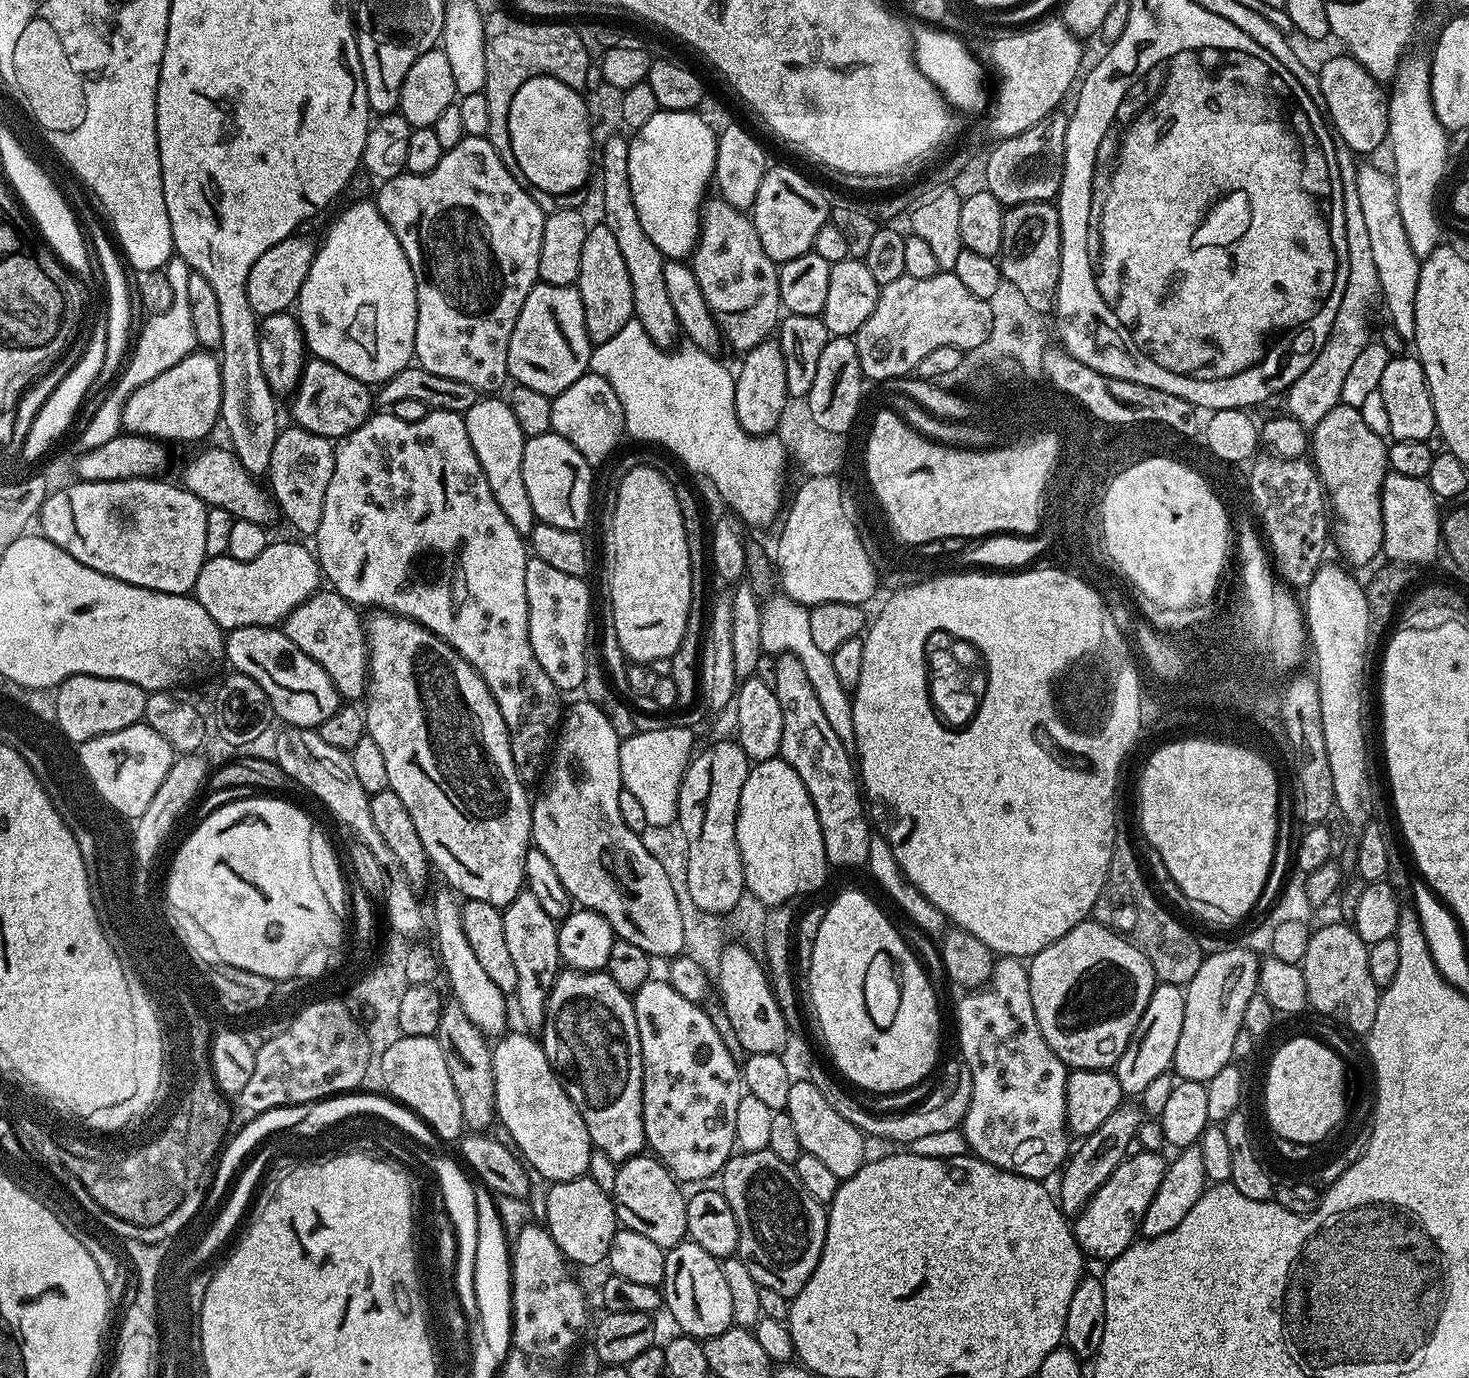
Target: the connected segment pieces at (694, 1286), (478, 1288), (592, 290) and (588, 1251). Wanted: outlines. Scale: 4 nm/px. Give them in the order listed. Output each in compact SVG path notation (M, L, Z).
M685 1239L683 1244L667 1249L662 1304L666 1312L668 1308L669 1314L676 1319L680 1327L677 1329L683 1335L707 1338L733 1327L730 1289L726 1286L726 1278L722 1278L720 1265L717 1257L706 1254L706 1250L693 1240Z
M481 1183L476 1189L476 1261L474 1262L474 1294L478 1294L478 1314L482 1314L479 1326L487 1332L488 1340L496 1348L504 1348L504 1336L512 1336L512 1261L510 1237L498 1218L493 1193Z
M603 223L588 229L586 242L582 242L582 270L578 270L575 287L580 289L582 314L586 314L586 334L593 345L614 338L626 322L634 318L634 286L630 286L630 273L618 250L614 233Z
M588 1176L557 1181L549 1188L544 1222L565 1259L573 1265L603 1265L607 1261L613 1236L618 1231L616 1209L611 1195L606 1194Z

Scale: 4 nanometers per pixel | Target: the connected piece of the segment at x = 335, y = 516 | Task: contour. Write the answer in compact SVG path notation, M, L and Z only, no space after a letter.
M431 410L418 422L402 422L402 418L394 418L391 411L373 414L368 417L358 430L340 437L334 444L334 474L330 474L330 486L326 486L326 506L322 506L322 526L318 526L314 537L314 551L320 562L323 579L330 583L331 591L346 598L357 606L365 604L368 610L376 609L395 612L428 628L438 638L447 642L466 662L474 666L474 670L486 682L490 694L494 694L494 702L502 710L502 718L508 727L508 737L512 743L514 766L521 780L531 782L545 775L550 753L554 748L554 737L562 720L562 693L550 682L546 670L534 658L534 650L530 646L530 626L528 625L528 603L526 602L526 566L530 559L525 537L510 526L506 514L502 514L498 502L494 502L494 494L490 494L490 482L486 482L486 474L482 474L482 466L474 454L474 446L470 446L470 438L466 434L466 422L458 412L433 412Z

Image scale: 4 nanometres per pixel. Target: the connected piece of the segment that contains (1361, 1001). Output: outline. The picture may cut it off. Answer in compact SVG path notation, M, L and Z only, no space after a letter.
M1335 923L1316 928L1306 946L1302 967L1308 1008L1345 1024L1352 1032L1367 1034L1374 1026L1374 1014L1378 1014L1381 989L1377 988L1374 978L1370 978L1368 945L1358 938L1351 923Z

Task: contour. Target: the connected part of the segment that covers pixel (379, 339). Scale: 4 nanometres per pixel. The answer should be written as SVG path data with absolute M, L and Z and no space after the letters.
M371 199L360 200L333 218L324 241L319 241L316 257L310 266L310 274L306 274L306 282L302 282L294 312L304 331L307 351L315 359L338 366L338 370L350 374L350 378L358 378L369 386L379 386L394 378L398 370L413 363L418 318L414 270L410 270L406 254L398 238L394 238L394 230L390 230L386 218L382 218Z

